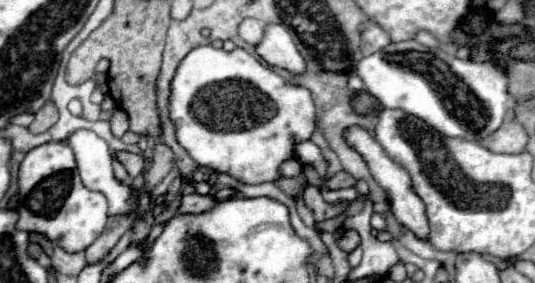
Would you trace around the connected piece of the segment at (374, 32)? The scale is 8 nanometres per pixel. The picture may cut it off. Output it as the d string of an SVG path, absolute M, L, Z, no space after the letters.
M368 25L362 33L362 43L360 43L360 49L364 55L372 55L380 49L384 49L386 45L390 43L390 37L388 33L384 33L378 25Z

